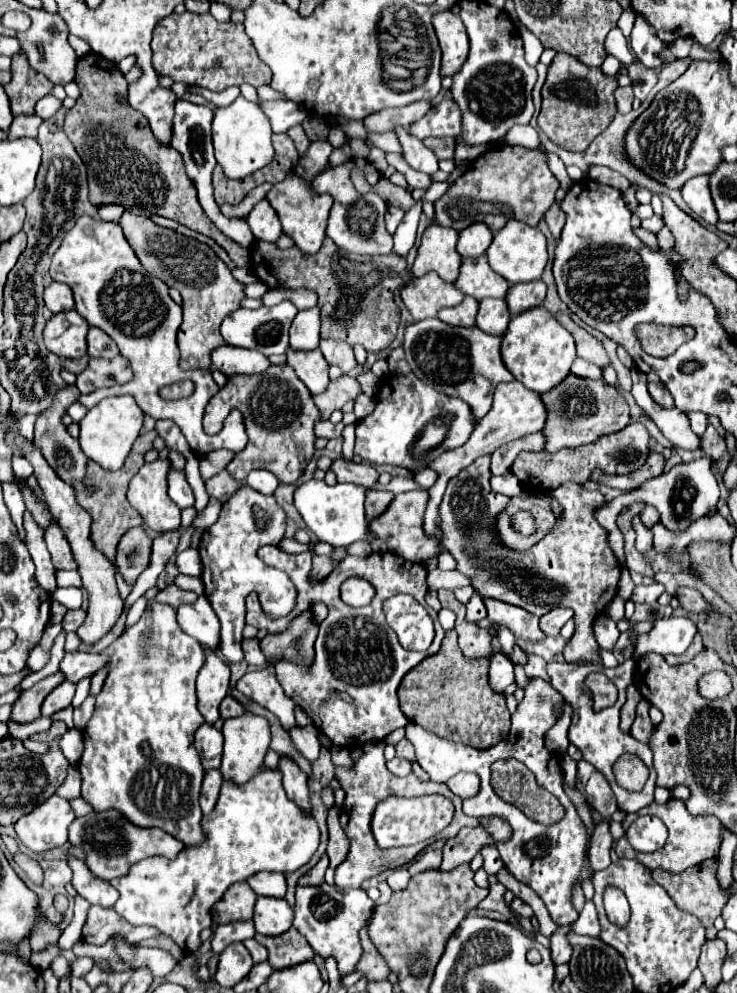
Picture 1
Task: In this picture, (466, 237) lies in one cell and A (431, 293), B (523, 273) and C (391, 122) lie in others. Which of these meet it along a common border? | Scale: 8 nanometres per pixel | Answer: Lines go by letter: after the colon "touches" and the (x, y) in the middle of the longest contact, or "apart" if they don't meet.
A: apart
B: touches (490, 244)
C: apart

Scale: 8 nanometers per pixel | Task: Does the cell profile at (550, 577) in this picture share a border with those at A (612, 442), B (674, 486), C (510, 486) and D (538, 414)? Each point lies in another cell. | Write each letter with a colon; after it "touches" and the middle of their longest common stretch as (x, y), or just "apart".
A: touches (563, 483)
B: touches (608, 531)
C: touches (490, 484)
D: touches (445, 489)

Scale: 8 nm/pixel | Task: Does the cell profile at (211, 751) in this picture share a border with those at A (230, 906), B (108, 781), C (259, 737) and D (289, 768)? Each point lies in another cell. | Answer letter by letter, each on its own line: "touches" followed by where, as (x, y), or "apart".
A: apart
B: touches (196, 749)
C: touches (222, 749)
D: apart

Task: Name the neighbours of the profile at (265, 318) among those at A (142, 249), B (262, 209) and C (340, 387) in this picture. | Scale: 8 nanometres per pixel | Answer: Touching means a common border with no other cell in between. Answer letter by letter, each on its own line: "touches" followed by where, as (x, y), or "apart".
A: touches (221, 323)
B: apart
C: apart

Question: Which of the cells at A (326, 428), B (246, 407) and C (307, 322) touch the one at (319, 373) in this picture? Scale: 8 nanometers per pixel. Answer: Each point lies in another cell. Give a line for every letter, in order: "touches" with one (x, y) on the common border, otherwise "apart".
A: apart
B: touches (300, 378)
C: touches (303, 350)

